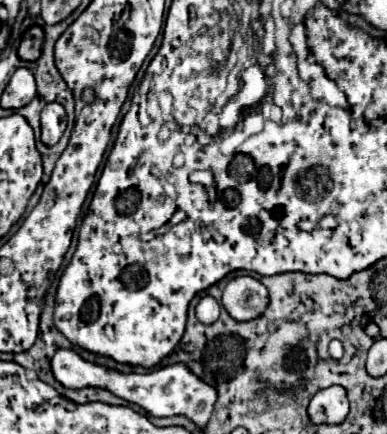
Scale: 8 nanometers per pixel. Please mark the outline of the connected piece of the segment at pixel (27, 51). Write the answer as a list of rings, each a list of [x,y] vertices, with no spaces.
[[[30,26],[26,30],[26,34],[22,36],[20,40],[20,46],[18,46],[18,56],[22,60],[36,60],[40,56],[40,48],[42,48],[42,38],[44,38],[44,32],[40,26]]]

